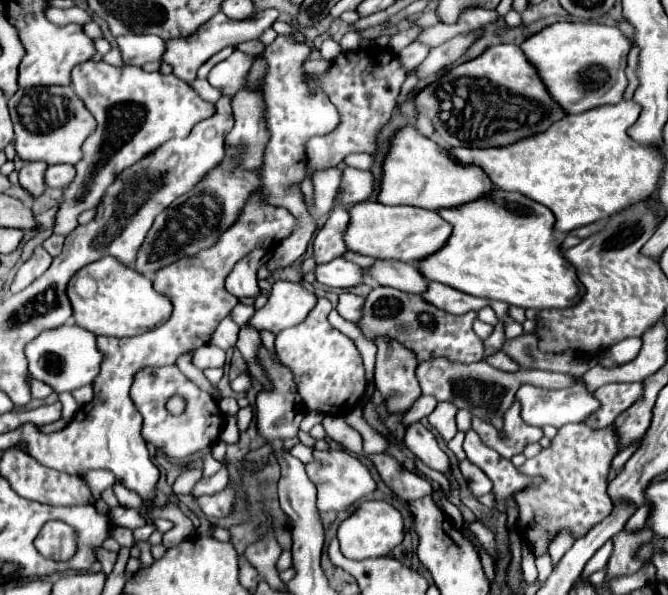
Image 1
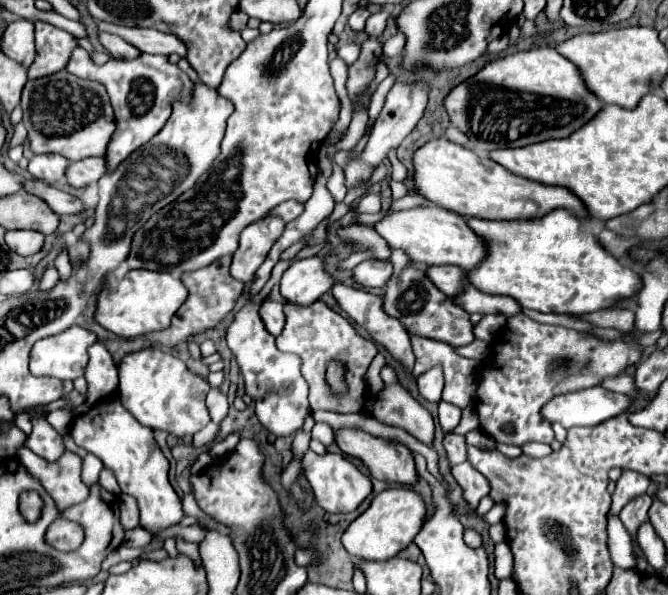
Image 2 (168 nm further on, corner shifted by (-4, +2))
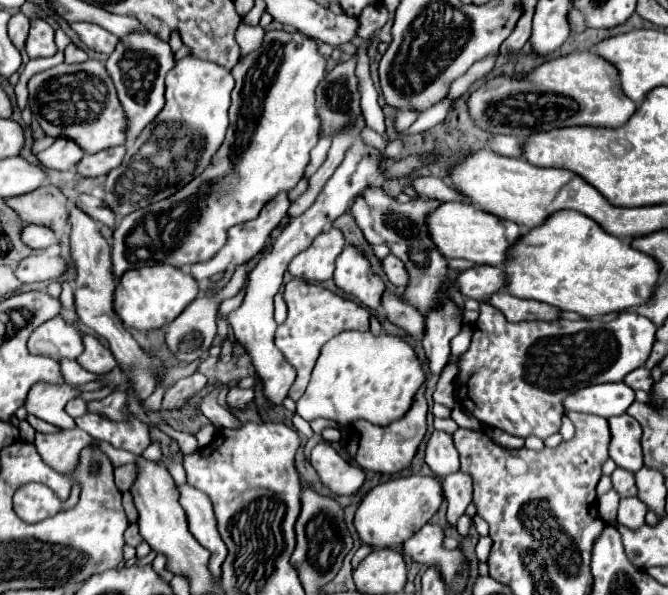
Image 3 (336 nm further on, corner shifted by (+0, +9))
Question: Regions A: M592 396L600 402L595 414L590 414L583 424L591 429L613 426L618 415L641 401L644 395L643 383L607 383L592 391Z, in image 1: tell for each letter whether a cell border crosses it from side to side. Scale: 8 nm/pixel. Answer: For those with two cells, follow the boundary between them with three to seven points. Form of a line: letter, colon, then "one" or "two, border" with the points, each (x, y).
A: one

